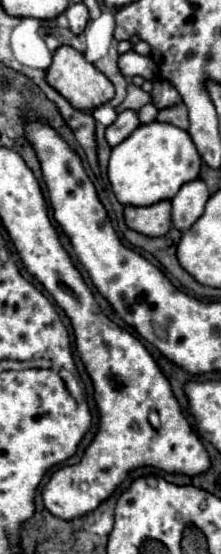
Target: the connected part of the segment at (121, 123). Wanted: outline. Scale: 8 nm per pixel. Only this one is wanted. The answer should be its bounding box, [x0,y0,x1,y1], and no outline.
[105,110,139,146]

